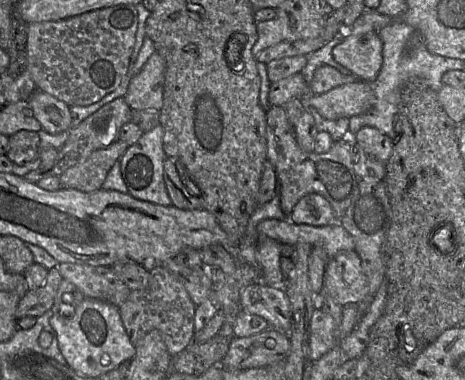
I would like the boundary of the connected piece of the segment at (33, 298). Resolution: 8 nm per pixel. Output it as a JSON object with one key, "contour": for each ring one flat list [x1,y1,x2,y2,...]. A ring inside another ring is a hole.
{"contour":[[57,267,48,270,44,284,34,290,29,290,20,300,16,309,16,322,21,316,40,317,50,310,55,301,62,276]]}

